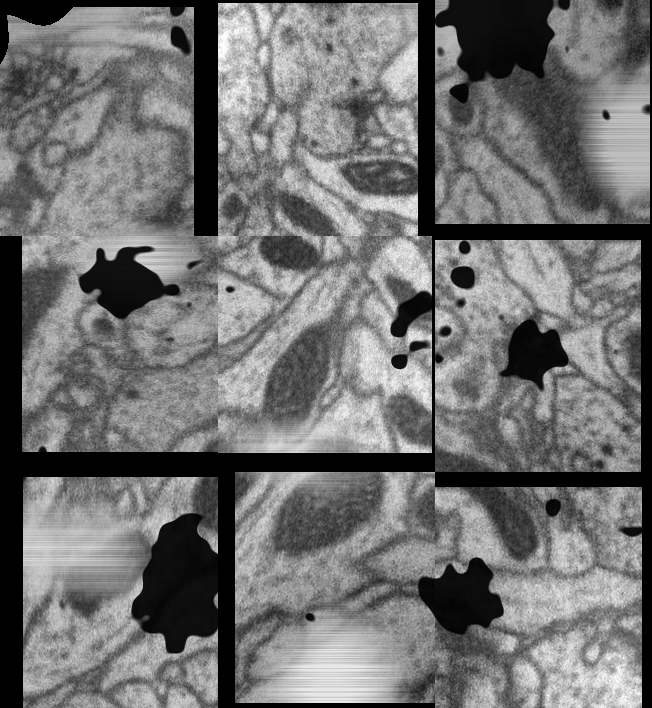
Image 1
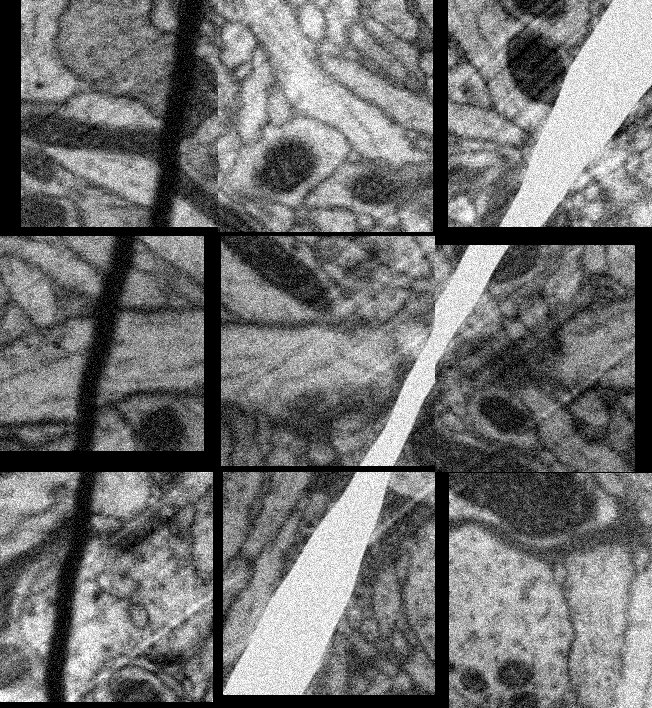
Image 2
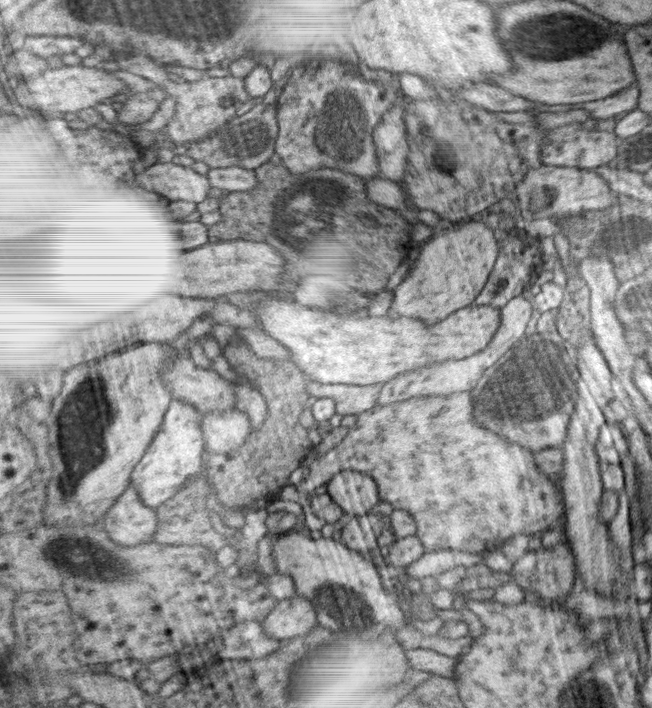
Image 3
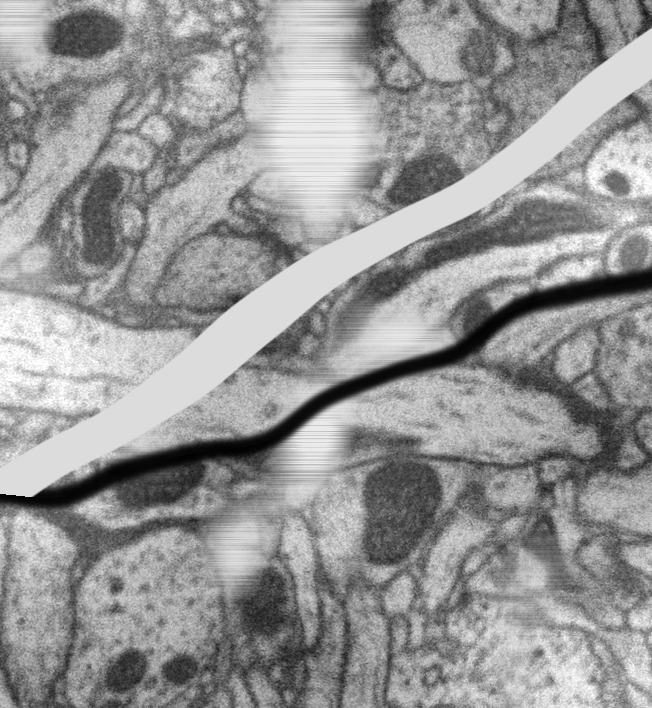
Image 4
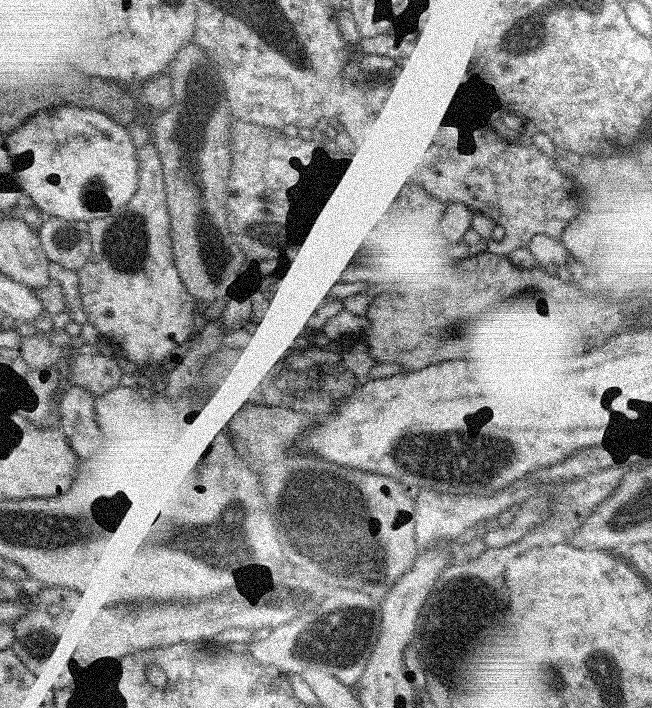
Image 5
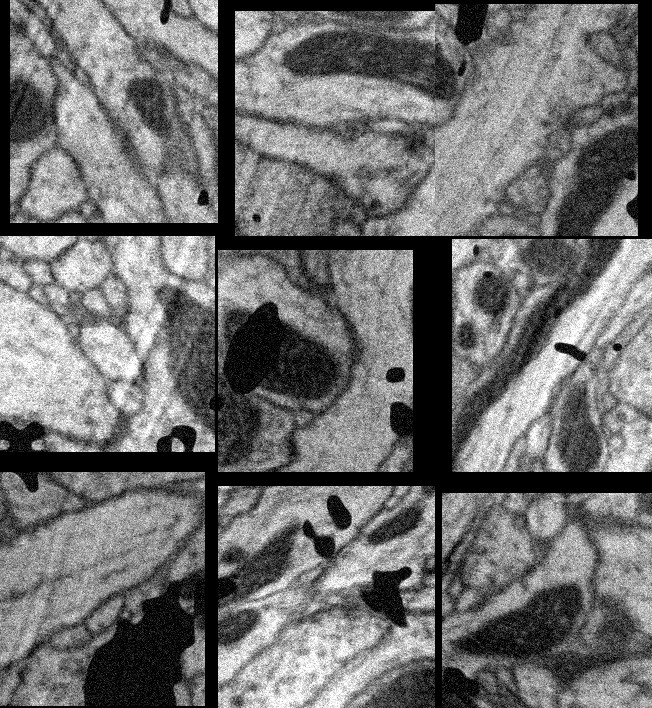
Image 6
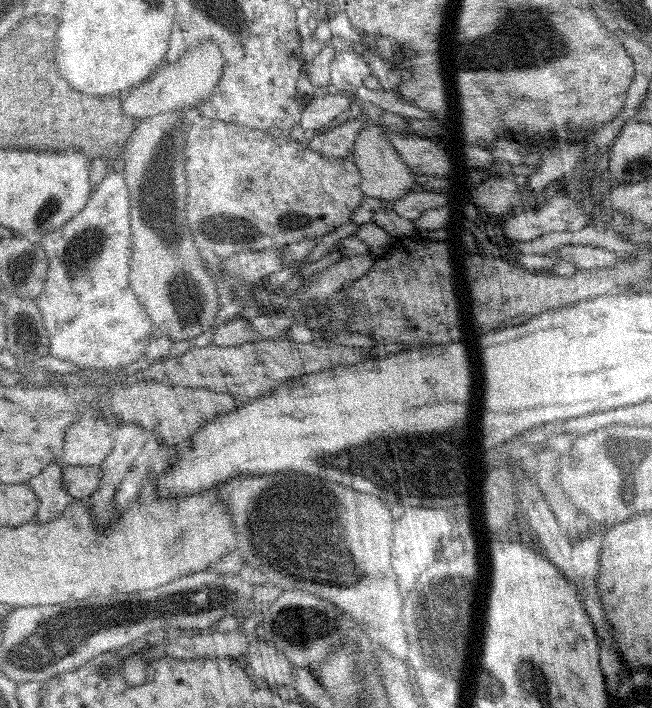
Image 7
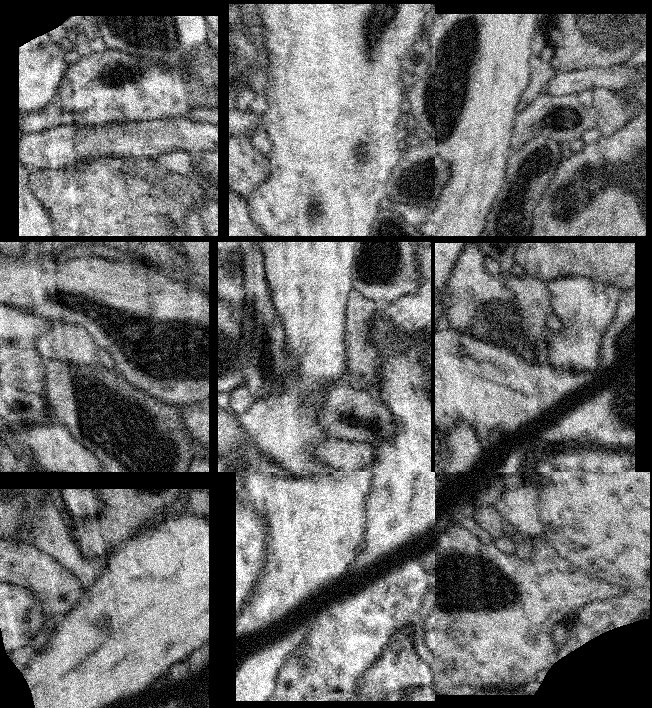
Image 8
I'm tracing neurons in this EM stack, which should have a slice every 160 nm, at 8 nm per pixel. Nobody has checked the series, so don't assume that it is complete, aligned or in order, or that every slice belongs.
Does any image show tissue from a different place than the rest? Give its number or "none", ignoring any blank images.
3

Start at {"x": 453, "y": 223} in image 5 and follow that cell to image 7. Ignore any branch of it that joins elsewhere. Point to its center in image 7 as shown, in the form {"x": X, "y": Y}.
{"x": 385, "y": 174}

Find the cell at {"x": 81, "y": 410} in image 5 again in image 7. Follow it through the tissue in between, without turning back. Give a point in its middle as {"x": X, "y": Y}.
{"x": 48, "y": 487}

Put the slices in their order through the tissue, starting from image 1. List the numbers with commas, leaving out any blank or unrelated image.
1, 6, 8, 2, 4, 7, 5

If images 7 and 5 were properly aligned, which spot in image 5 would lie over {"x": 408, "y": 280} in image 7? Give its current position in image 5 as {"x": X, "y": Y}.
{"x": 445, "y": 301}

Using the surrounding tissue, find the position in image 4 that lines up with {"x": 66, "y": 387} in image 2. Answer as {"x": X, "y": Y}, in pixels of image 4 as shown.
{"x": 557, "y": 437}

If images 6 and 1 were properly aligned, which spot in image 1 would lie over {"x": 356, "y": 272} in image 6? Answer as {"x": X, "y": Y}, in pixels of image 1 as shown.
{"x": 242, "y": 321}

